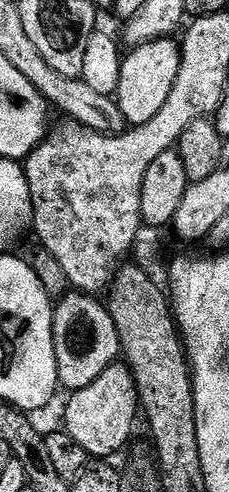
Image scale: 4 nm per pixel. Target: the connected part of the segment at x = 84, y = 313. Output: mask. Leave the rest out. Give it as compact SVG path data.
M76 289L60 296L53 309L53 344L57 362L57 381L72 393L91 385L103 369L118 362L122 354L121 338L115 329L108 306L100 298Z

